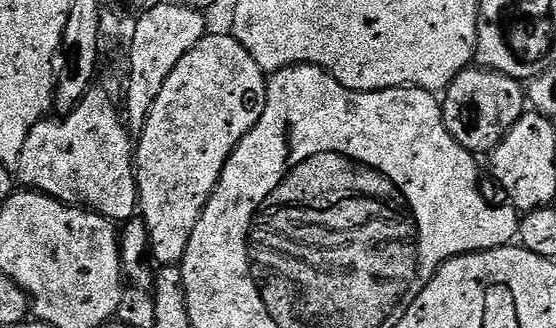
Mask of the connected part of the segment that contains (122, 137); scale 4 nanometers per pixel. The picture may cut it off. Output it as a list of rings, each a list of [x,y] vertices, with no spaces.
[[[99,86],[92,87],[91,91],[83,95],[83,100],[73,111],[66,113],[62,118],[55,118],[59,120],[51,120],[52,118],[44,118],[39,123],[33,126],[33,130],[29,134],[29,138],[25,138],[25,146],[23,153],[19,159],[19,166],[17,175],[24,189],[34,190],[37,192],[44,192],[47,196],[52,196],[55,200],[60,200],[63,204],[74,204],[81,208],[86,208],[93,212],[99,212],[106,220],[113,220],[122,222],[127,220],[132,215],[136,215],[139,207],[139,187],[135,185],[135,158],[133,155],[133,136],[129,131],[126,123],[124,113],[115,105],[115,100],[107,92],[102,92]]]

